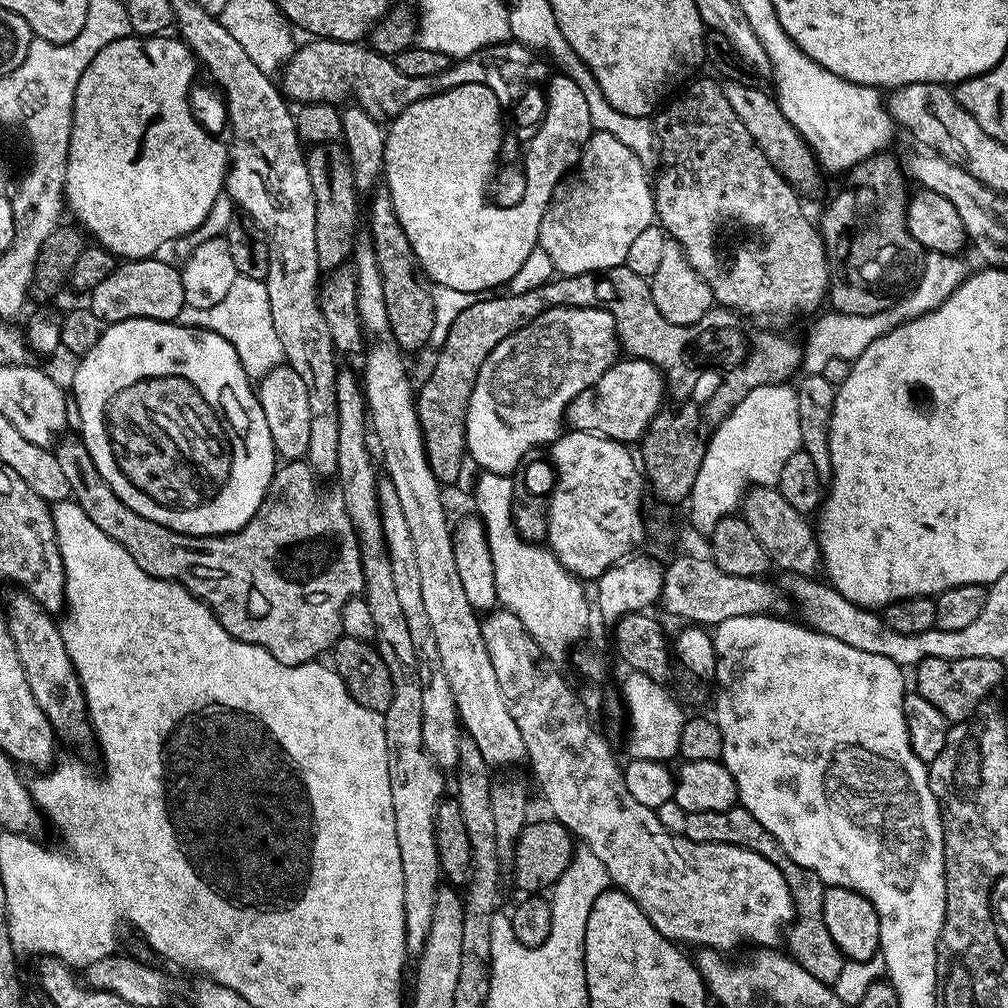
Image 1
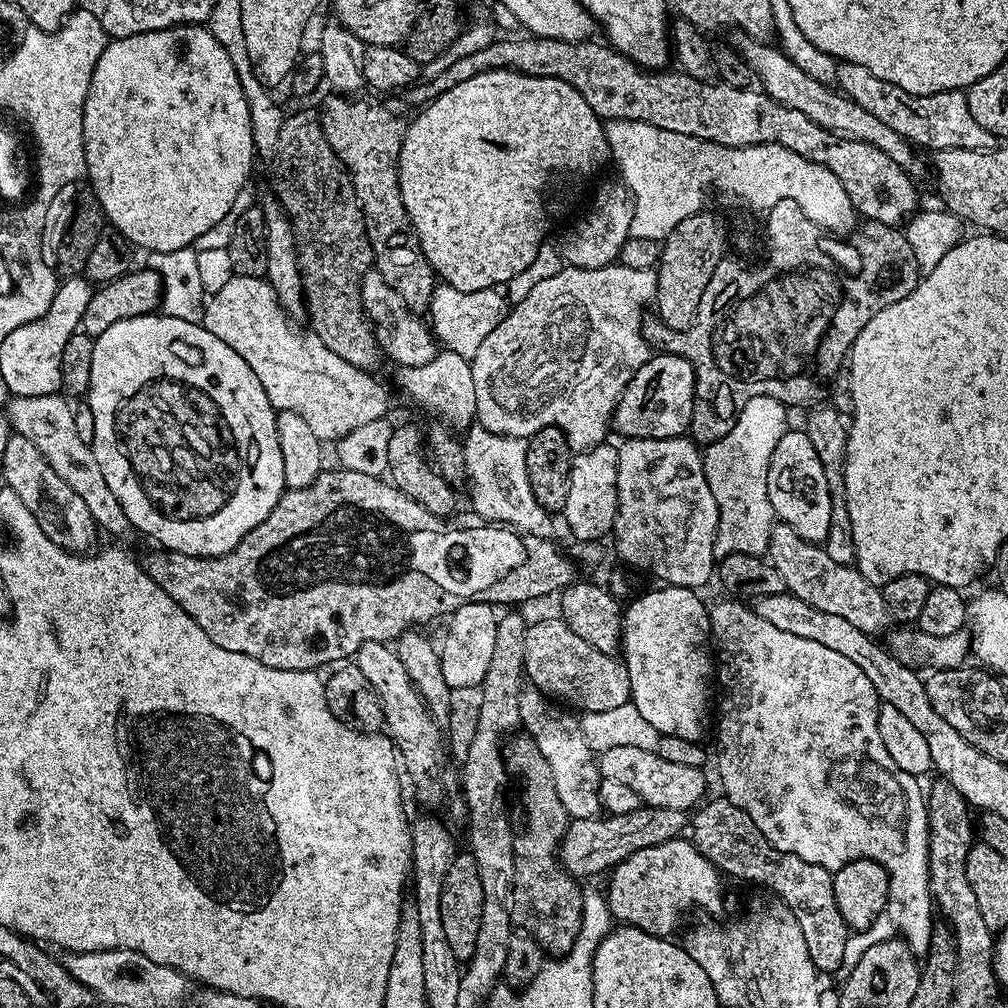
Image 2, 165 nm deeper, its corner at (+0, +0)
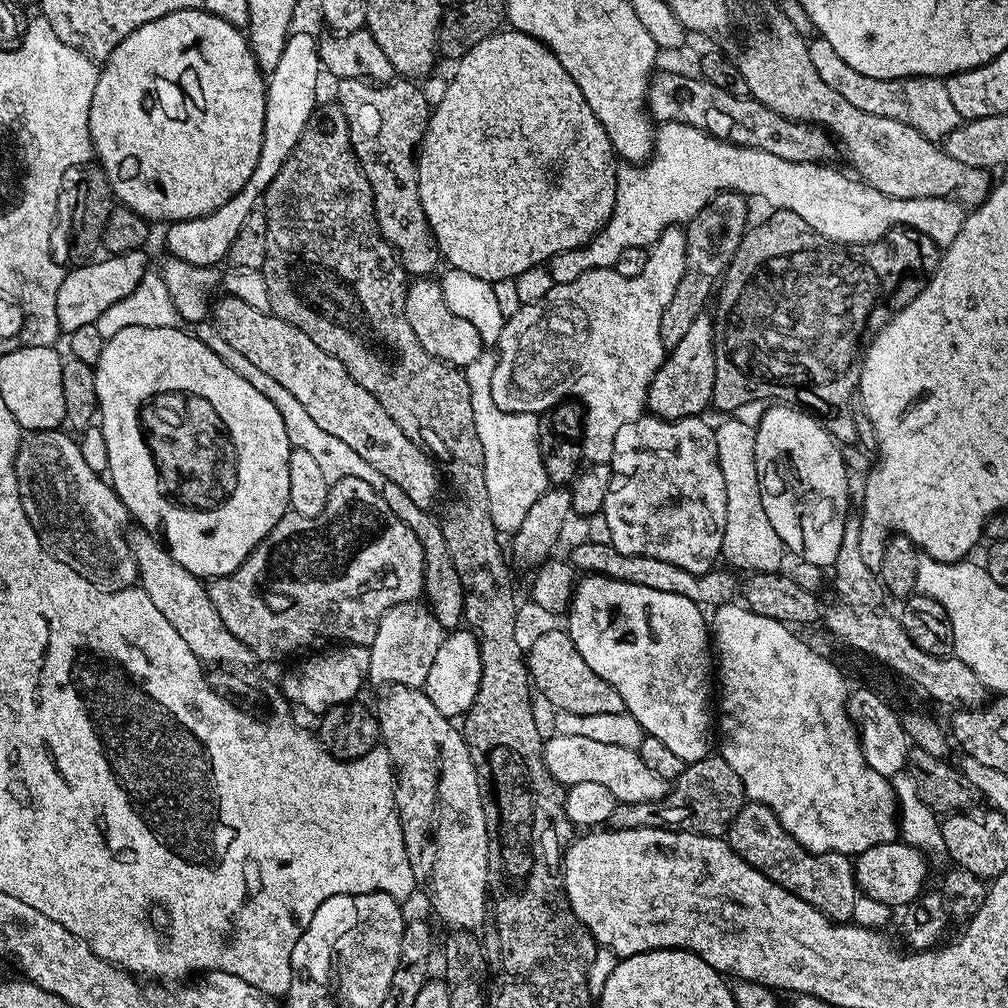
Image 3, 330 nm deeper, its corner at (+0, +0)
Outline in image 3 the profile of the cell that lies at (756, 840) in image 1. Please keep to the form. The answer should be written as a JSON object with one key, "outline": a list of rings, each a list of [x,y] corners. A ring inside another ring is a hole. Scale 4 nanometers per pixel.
{"outline":[[[748,800],[742,806],[742,810],[738,810],[734,822],[730,822],[726,839],[731,848],[747,864],[754,866],[754,870],[766,874],[766,878],[770,878],[770,882],[778,882],[778,886],[790,890],[790,894],[802,898],[802,902],[810,902],[810,906],[814,906],[814,910],[826,914],[831,920],[837,922],[851,921],[858,889],[856,886],[856,870],[849,857],[837,852],[811,852],[806,850],[787,832],[782,826],[782,822],[778,822],[778,818],[774,814],[774,810],[770,810],[770,806],[762,806],[762,802],[754,802],[753,800]]]}

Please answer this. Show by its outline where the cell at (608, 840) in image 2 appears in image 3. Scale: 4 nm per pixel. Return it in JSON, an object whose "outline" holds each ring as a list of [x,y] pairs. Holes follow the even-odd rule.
{"outline":[[[709,754],[706,758],[687,765],[682,775],[669,787],[668,795],[661,800],[617,803],[610,824],[613,828],[626,830],[661,828],[671,832],[723,837],[745,802],[742,778],[734,774],[734,770],[726,763],[726,758]]]}

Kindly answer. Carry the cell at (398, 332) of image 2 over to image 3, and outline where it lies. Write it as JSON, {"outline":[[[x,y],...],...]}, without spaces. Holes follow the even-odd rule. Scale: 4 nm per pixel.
{"outline":[[[416,278],[409,283],[406,318],[410,322],[410,330],[414,330],[414,335],[418,342],[422,342],[424,349],[446,364],[454,364],[462,370],[467,364],[474,362],[474,358],[478,358],[480,352],[485,351],[486,345],[480,337],[479,330],[466,318],[458,317],[446,306],[439,279]]]}

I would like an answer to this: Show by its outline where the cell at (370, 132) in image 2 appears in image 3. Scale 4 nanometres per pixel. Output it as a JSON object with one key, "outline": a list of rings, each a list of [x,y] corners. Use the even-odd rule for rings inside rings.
{"outline":[[[397,78],[390,84],[374,84],[366,80],[341,80],[335,86],[335,99],[346,114],[346,122],[350,126],[350,142],[354,146],[354,154],[370,182],[370,190],[374,194],[374,210],[380,233],[386,238],[388,245],[396,251],[396,257],[404,271],[412,278],[428,278],[439,264],[442,264],[440,247],[432,233],[430,222],[426,218],[426,210],[422,210],[422,198],[418,186],[418,153],[420,144],[428,129],[430,100],[424,97],[419,83],[408,78]]]}

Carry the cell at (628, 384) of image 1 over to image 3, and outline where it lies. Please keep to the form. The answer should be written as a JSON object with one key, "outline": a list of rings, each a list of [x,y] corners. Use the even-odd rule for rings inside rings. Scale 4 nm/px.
{"outline":[[[701,314],[694,318],[682,342],[665,355],[663,364],[654,374],[648,391],[647,411],[662,420],[681,420],[687,416],[700,416],[703,408],[712,403],[714,394],[714,320],[711,315]]]}

